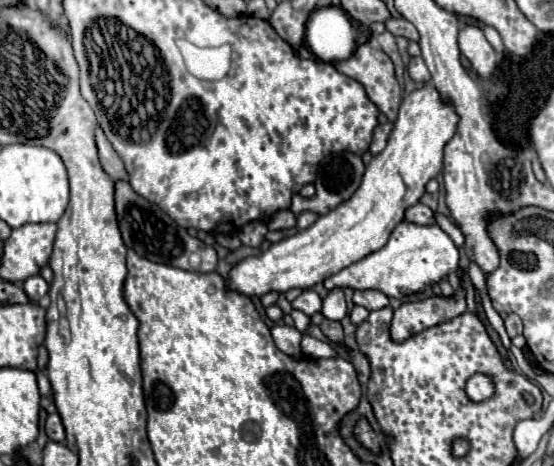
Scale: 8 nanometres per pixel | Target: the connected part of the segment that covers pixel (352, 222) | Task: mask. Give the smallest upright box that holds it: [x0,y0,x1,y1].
[227,83,459,297]

